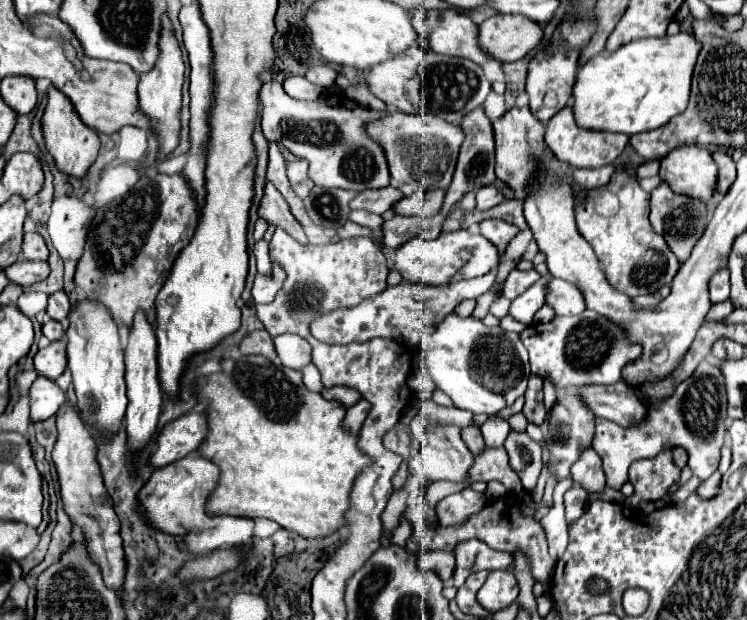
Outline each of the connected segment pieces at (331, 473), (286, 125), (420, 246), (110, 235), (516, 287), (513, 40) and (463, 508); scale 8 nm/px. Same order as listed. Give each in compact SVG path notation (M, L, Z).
M242 356L240 360L230 360L224 358L222 360L222 372L220 374L210 374L208 382L198 390L200 398L208 398L210 404L206 408L208 412L208 422L210 422L210 432L208 438L204 440L204 444L200 446L200 454L212 462L216 462L222 468L222 478L220 478L220 486L216 488L216 492L212 494L212 498L208 500L208 512L210 514L230 514L230 516L248 516L248 518L268 518L278 522L282 528L300 534L304 538L326 538L330 534L334 534L336 530L340 530L342 526L346 526L346 512L350 508L350 492L352 486L356 482L358 472L362 472L368 464L372 464L370 456L364 456L364 452L360 452L358 448L358 436L350 434L344 428L344 416L346 416L346 408L342 404L338 404L336 400L326 400L322 398L322 394L312 392L304 386L302 382L302 374L298 370L286 368L280 362L270 362L264 356Z
M272 80L260 90L262 132L268 140L286 146L292 154L308 160L310 178L318 186L362 192L368 188L386 188L390 172L382 148L364 132L368 120L382 114L362 108L340 92L328 92L320 100L296 100L288 96L280 82Z
M468 230L442 232L434 240L412 238L410 242L396 248L392 254L392 270L400 272L402 278L408 282L428 284L428 286L440 286L460 278L484 276L498 264L500 264L498 248L490 240L486 240L482 234L472 234Z
M140 176L128 194L96 210L84 254L76 266L76 288L82 298L104 304L112 318L128 330L138 310L142 310L154 326L156 294L168 280L178 254L190 244L196 224L198 212L184 176Z
M512 270L504 282L504 290L502 296L508 300L514 300L516 296L520 296L528 286L536 284L540 280L540 274L536 270L528 270L528 272L520 272L520 270Z
M496 14L478 24L480 46L500 62L514 62L542 44L544 28L516 14Z
M470 488L460 490L452 496L446 496L436 506L440 526L442 528L458 528L460 524L464 524L464 520L468 520L468 516L474 516L476 512L480 512L480 508L484 508L484 504L486 504L484 494L478 494Z

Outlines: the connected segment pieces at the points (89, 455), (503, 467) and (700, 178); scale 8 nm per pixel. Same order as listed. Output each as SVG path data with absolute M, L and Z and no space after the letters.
M66 400L66 404L56 414L56 428L58 438L56 446L52 450L52 460L58 470L60 478L60 494L64 502L64 510L70 516L72 522L78 524L78 528L84 532L90 556L100 564L102 576L106 586L118 590L122 588L124 580L124 550L122 550L122 538L120 538L120 520L112 508L112 500L104 488L100 466L96 462L98 446L84 428L76 408Z
M504 448L486 450L480 458L476 458L470 468L470 480L474 480L474 482L498 480L506 486L506 490L510 494L522 492L520 478L516 476L516 472L512 472L512 466L508 464L508 454L504 452Z
M680 146L664 156L660 166L660 178L670 184L676 194L708 200L714 194L716 164L708 148L702 146Z

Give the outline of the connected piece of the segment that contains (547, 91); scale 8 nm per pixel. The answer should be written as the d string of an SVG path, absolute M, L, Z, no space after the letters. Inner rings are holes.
M574 6L568 12L568 22L564 22L552 36L552 42L548 44L546 50L538 52L528 68L528 80L526 80L526 92L530 96L530 112L540 120L540 122L548 122L556 112L560 112L570 96L572 96L572 88L574 88L574 80L576 80L576 72L578 72L578 54L580 48L588 42L588 38L592 36L592 24L586 22L590 18L594 10L586 10L584 20L580 22L572 22L574 20Z

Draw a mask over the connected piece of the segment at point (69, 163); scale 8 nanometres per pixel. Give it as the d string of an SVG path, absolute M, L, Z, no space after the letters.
M54 86L50 88L48 104L46 104L46 110L42 116L42 134L44 134L48 154L54 158L56 168L66 176L82 178L98 156L98 150L100 150L98 134L78 118L76 110L68 102L68 98L62 92L58 92Z

